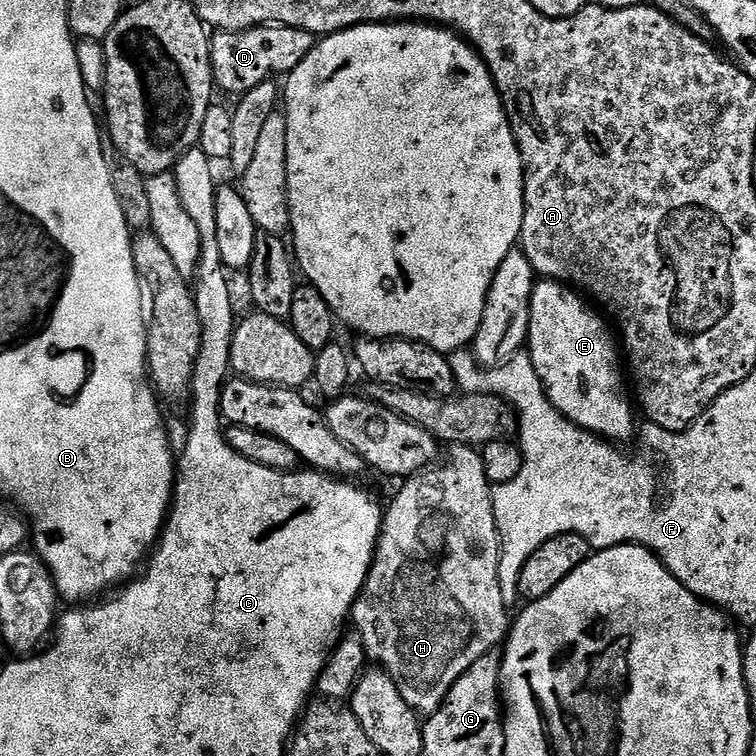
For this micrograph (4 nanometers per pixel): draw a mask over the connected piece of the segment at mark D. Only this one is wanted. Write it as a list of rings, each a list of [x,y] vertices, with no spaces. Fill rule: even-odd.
[[[265,24],[259,28],[247,28],[244,32],[217,31],[212,37],[211,64],[215,87],[224,92],[243,94],[254,90],[262,82],[287,77],[310,54],[317,37],[301,28],[285,24]]]

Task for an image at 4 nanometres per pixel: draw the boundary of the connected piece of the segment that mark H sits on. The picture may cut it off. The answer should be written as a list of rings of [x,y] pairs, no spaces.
[[[456,444],[448,449],[445,466],[431,467],[418,475],[403,481],[402,488],[395,496],[391,506],[387,507],[384,515],[384,525],[380,527],[380,541],[376,543],[376,556],[372,559],[372,568],[364,583],[364,589],[352,608],[350,617],[355,631],[362,634],[364,651],[369,657],[378,660],[379,665],[395,680],[400,693],[411,708],[420,714],[431,714],[443,706],[444,699],[450,694],[452,687],[478,658],[482,658],[490,651],[499,649],[505,643],[510,631],[510,606],[502,598],[502,586],[499,585],[500,531],[496,525],[493,510],[493,484],[485,468],[483,455],[471,445]]]

